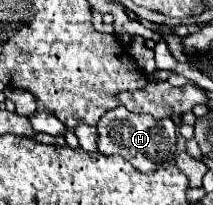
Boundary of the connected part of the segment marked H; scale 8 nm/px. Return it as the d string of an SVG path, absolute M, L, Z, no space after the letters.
M119 105L119 107L107 111L99 119L97 131L99 131L99 151L103 155L121 155L141 173L149 173L159 167L167 167L171 163L175 163L177 127L171 119L153 121L153 117L149 117L149 115L135 115Z

